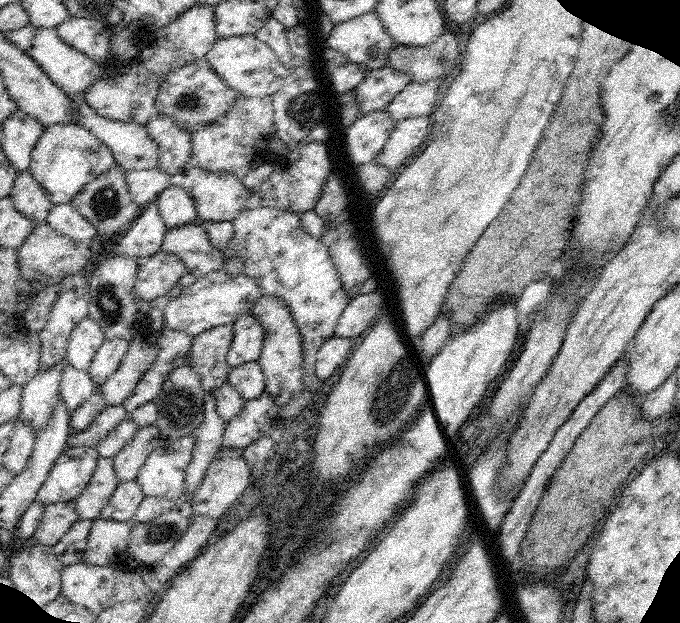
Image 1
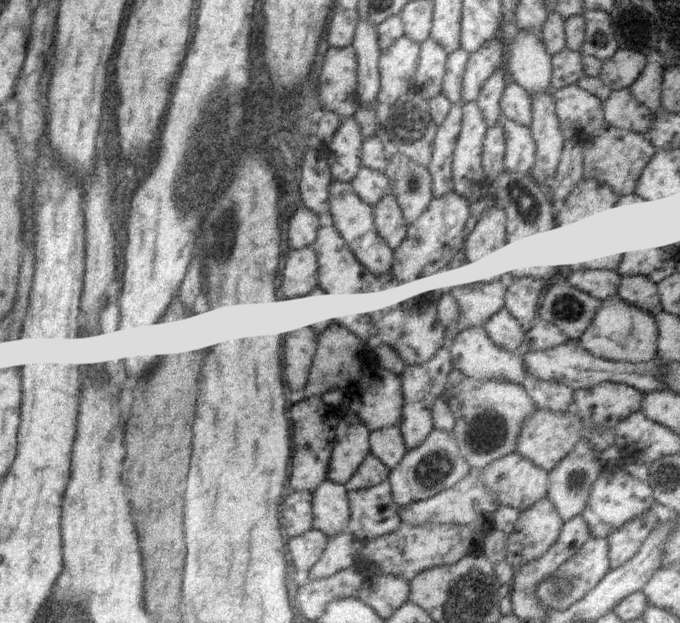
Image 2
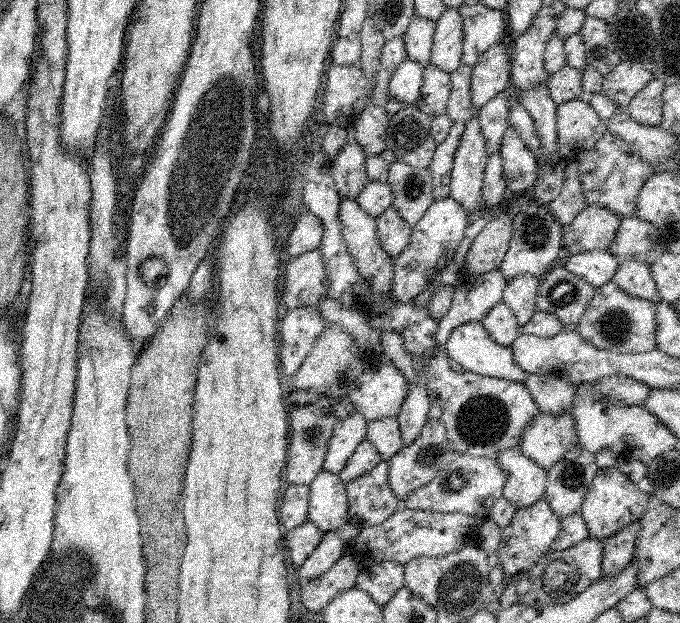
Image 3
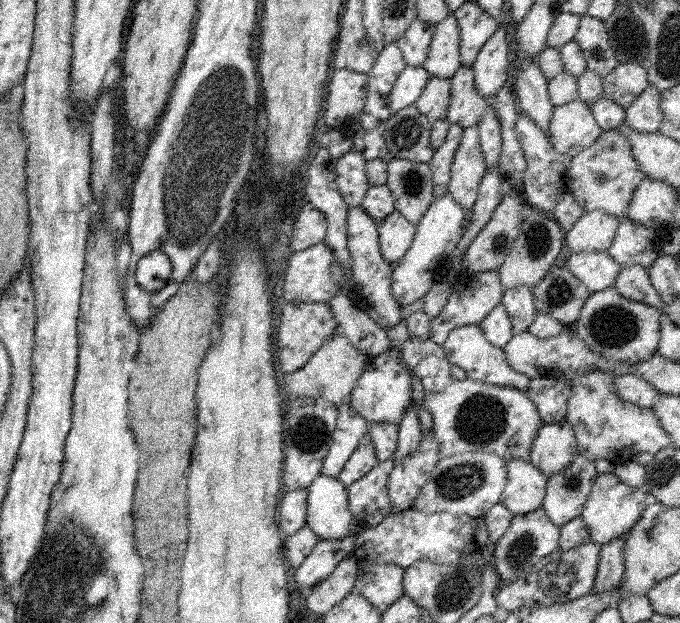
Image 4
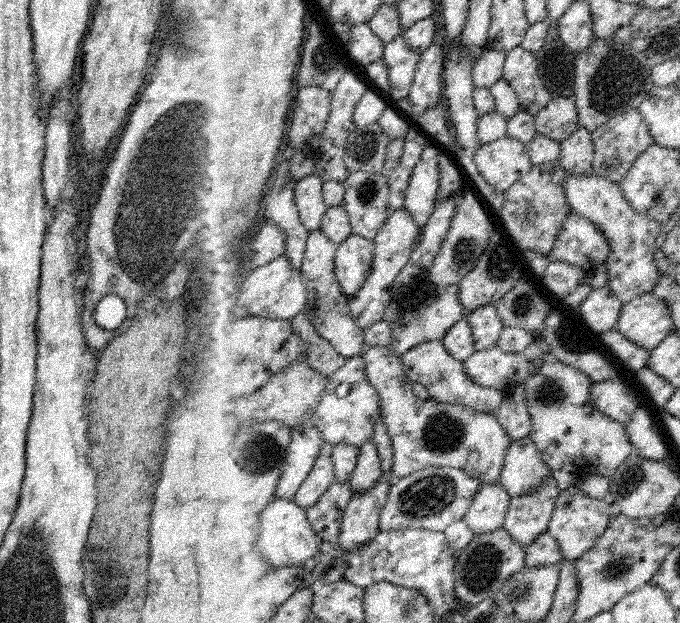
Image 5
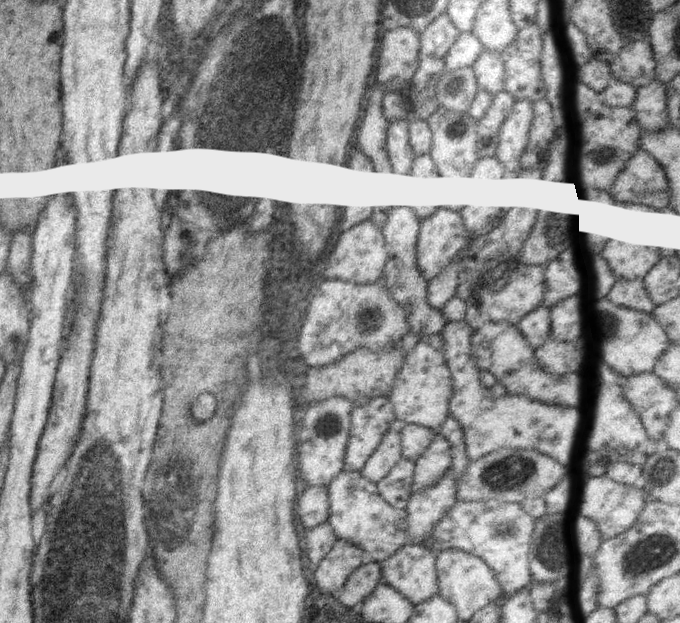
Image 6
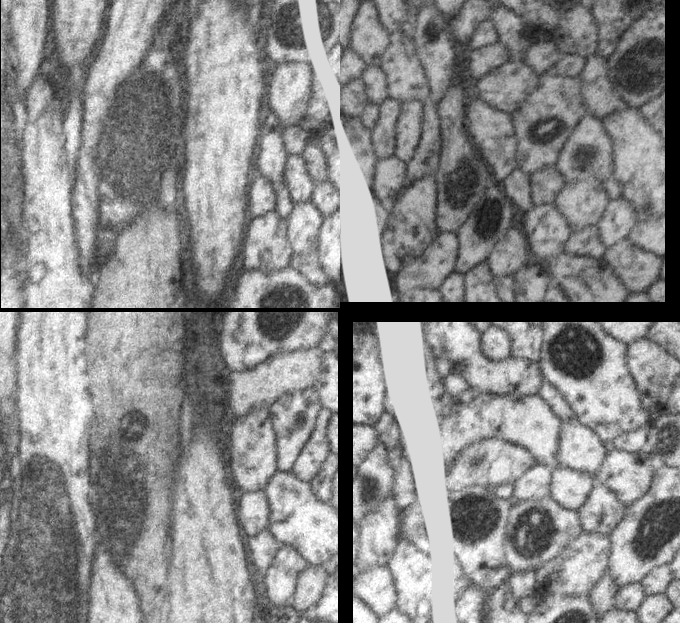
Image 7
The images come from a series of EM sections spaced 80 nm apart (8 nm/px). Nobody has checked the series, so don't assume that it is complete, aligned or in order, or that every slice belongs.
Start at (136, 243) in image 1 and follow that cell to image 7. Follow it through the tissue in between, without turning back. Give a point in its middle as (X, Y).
(480, 285)

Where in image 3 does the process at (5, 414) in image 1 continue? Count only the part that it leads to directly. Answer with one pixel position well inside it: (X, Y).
(565, 86)

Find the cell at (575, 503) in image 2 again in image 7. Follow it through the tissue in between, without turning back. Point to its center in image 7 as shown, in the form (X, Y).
(570, 488)

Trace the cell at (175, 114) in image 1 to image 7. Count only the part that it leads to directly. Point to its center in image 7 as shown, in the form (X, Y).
(581, 449)

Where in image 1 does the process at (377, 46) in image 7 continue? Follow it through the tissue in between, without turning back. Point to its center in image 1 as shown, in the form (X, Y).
(88, 504)

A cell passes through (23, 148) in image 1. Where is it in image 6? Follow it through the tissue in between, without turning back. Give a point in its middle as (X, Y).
(678, 368)

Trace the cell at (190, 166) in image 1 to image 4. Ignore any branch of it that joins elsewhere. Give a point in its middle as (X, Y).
(467, 347)

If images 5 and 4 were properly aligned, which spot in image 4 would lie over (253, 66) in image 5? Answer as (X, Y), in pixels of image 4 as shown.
(292, 53)

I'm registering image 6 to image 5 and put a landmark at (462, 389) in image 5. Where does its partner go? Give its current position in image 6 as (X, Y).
(540, 373)

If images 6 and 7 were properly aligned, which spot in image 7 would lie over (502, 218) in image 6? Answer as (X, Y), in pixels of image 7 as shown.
(411, 188)

